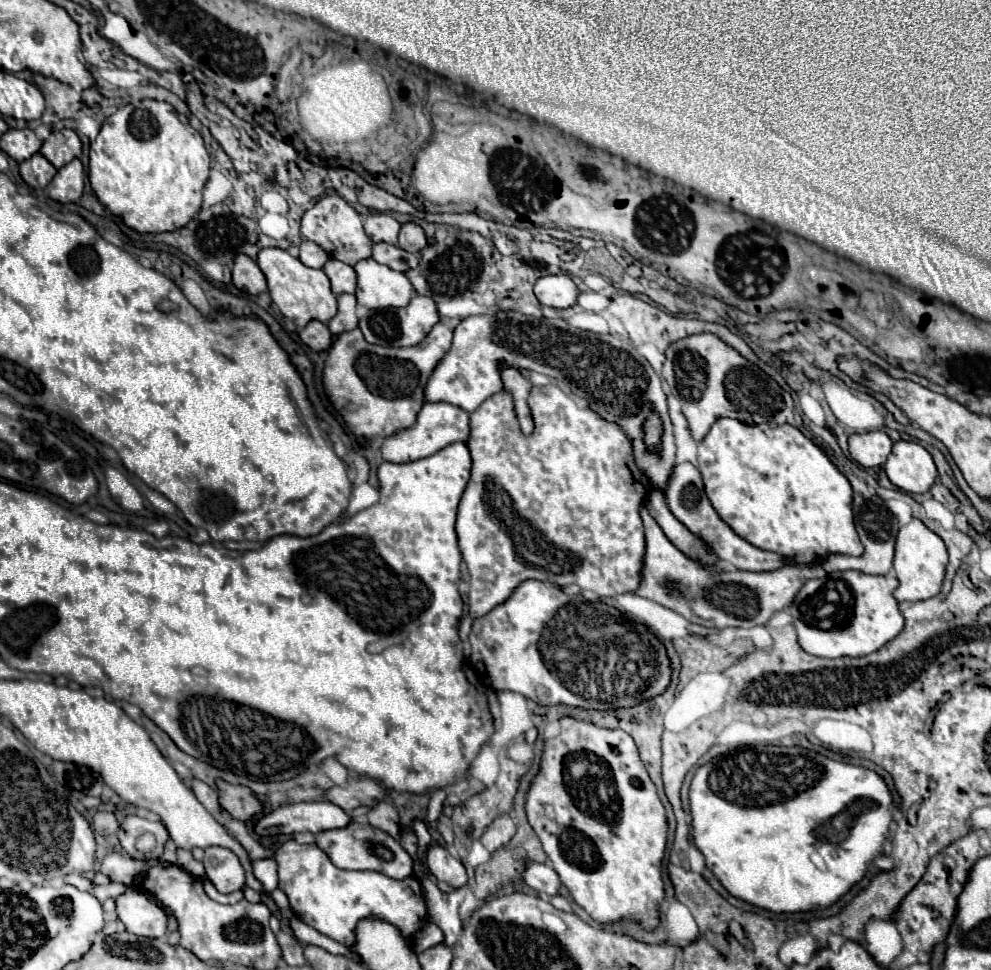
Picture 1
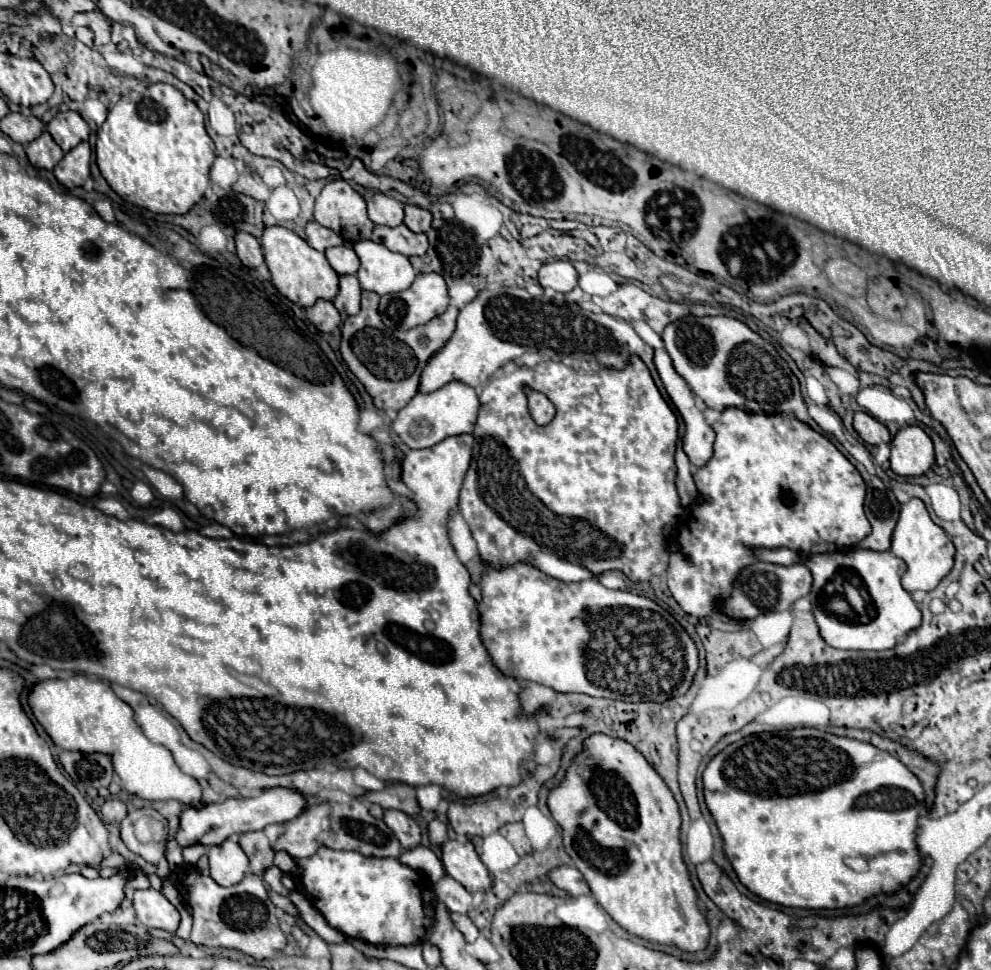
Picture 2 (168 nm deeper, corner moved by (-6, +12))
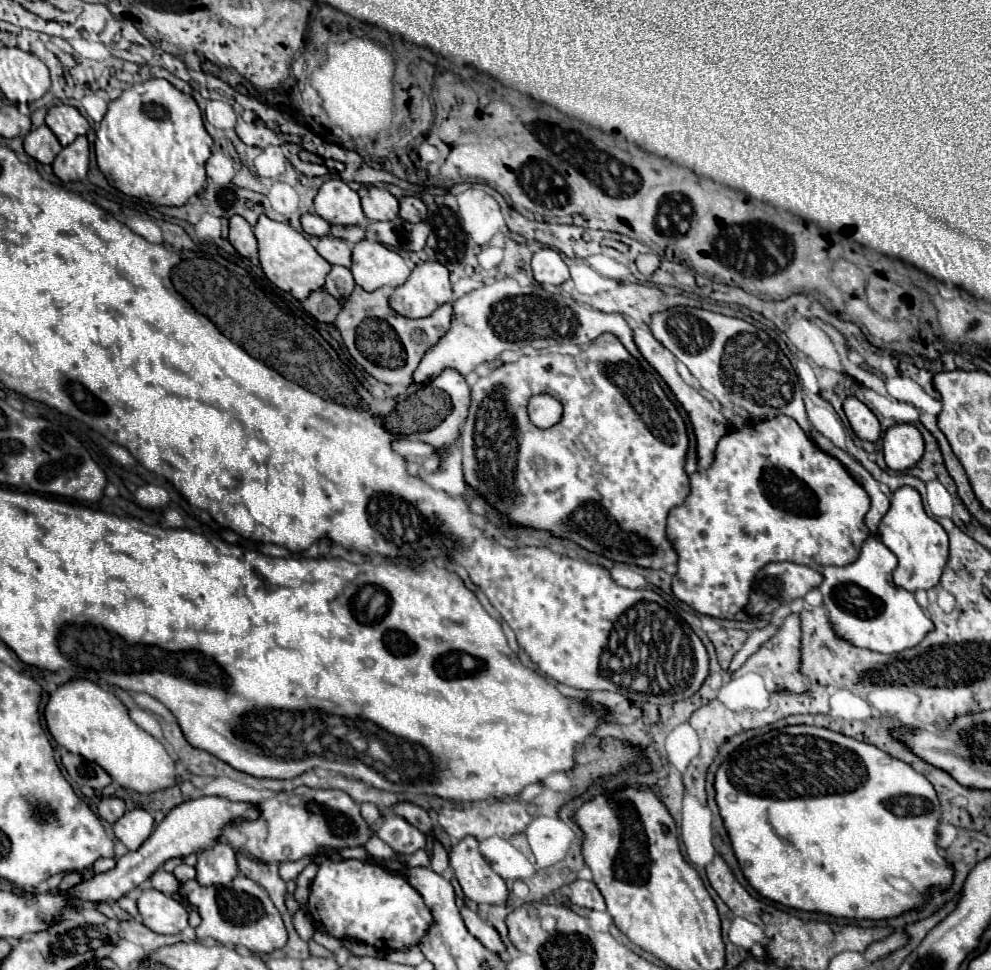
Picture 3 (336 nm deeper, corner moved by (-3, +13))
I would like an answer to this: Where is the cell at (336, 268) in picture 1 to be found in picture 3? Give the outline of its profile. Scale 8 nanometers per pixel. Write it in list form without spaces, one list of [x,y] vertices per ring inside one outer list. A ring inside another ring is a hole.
[[[323,236],[319,238],[315,250],[329,262],[329,264],[339,264],[349,268],[351,266],[351,244],[341,238],[331,238]]]

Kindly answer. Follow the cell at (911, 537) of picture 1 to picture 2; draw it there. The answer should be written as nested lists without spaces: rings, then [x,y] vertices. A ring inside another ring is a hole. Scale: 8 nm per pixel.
[[[912,499],[910,503],[904,503],[900,509],[900,519],[896,523],[894,535],[892,535],[892,553],[900,559],[906,561],[908,569],[902,575],[902,587],[912,593],[912,591],[932,591],[952,569],[954,563],[954,543],[946,535],[942,527],[938,527],[924,503],[920,499]]]

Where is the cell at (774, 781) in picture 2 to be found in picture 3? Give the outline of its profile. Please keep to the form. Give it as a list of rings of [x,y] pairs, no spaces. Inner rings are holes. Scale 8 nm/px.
[[[785,726],[781,730],[771,730],[763,736],[751,738],[747,744],[731,752],[731,756],[719,766],[715,776],[715,790],[717,790],[717,806],[725,828],[729,832],[735,856],[747,876],[749,884],[765,898],[779,902],[789,908],[807,910],[807,912],[823,912],[837,918],[851,918],[851,920],[887,920],[897,918],[909,910],[921,910],[927,904],[927,894],[931,888],[947,890],[953,884],[953,866],[941,854],[937,846],[937,826],[941,820],[941,806],[933,784],[919,772],[915,772],[909,764],[877,750],[877,746],[869,746],[865,742],[857,742],[855,738],[843,736],[839,732],[815,726]],[[897,878],[905,878],[915,882],[913,894],[903,894],[897,890]]]

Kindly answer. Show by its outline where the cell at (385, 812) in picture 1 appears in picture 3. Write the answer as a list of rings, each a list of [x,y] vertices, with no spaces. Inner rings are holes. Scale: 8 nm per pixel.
[[[395,814],[383,816],[383,826],[377,830],[377,836],[401,854],[413,854],[419,848],[425,848],[425,836],[407,820]]]

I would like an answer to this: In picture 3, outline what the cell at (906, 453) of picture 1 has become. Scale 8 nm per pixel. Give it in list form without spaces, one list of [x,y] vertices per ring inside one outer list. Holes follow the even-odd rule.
[[[895,424],[883,434],[883,454],[891,470],[901,472],[923,456],[923,436],[913,424]]]

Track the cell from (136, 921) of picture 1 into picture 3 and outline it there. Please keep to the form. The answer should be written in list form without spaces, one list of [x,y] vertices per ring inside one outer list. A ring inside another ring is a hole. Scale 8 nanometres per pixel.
[[[145,890],[137,900],[143,924],[157,934],[179,934],[189,926],[187,908],[163,892]]]

